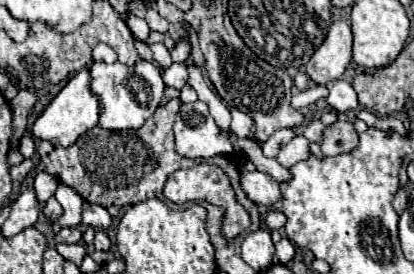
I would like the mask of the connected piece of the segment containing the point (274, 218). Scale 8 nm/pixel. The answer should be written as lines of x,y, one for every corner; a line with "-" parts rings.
269,211
267,217
265,217
265,225
273,231
273,229
281,229
285,225
287,217
281,213
281,211

